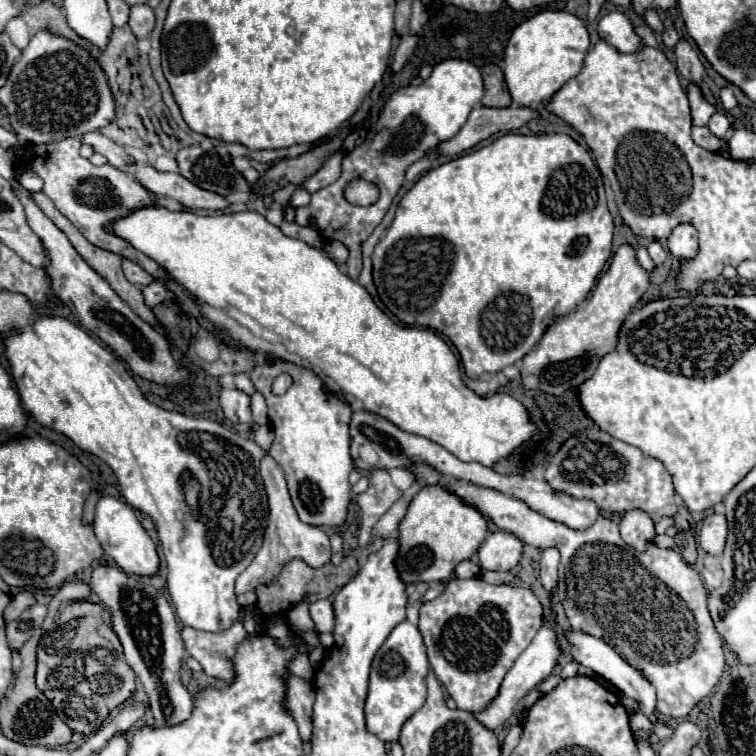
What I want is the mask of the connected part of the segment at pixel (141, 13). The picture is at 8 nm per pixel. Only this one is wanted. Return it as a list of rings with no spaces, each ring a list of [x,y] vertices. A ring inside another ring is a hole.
[[[145,4],[133,6],[131,16],[129,16],[129,28],[133,30],[133,34],[139,40],[147,38],[155,28],[155,12],[153,12],[153,8],[149,8]]]

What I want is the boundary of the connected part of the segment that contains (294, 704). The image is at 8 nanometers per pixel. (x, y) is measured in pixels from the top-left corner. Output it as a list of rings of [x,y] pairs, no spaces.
[[[297,676],[287,678],[287,708],[291,710],[299,734],[303,742],[311,742],[313,738],[313,704],[315,704],[315,690],[311,684]]]

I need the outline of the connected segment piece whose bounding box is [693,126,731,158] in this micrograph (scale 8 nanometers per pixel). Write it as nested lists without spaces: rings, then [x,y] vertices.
[[[693,126],[693,140],[709,150],[709,152],[719,152],[721,156],[725,158],[731,158],[731,150],[729,150],[729,144],[723,140],[723,138],[717,138],[707,126]]]

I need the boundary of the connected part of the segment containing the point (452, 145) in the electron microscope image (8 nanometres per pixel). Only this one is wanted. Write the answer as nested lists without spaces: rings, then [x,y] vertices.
[[[507,106],[507,108],[475,108],[465,126],[445,142],[439,142],[431,152],[437,152],[439,156],[453,156],[461,154],[465,150],[471,150],[481,140],[487,140],[489,136],[497,132],[511,132],[527,124],[537,114],[531,108],[525,106]]]

